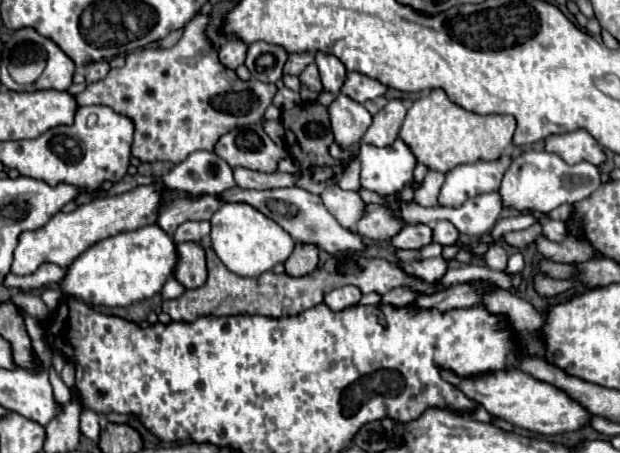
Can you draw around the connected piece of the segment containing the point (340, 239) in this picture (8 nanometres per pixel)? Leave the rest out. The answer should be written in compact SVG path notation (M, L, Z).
M236 187L236 189L226 189L224 199L226 201L242 201L242 203L256 207L258 211L262 211L264 215L274 219L284 231L288 231L294 241L316 245L318 249L324 249L330 255L336 255L338 251L344 253L344 251L366 251L368 249L368 245L364 243L360 233L346 229L338 223L338 219L322 203L320 195L308 193L300 187L270 189L270 191L248 191L248 189Z

